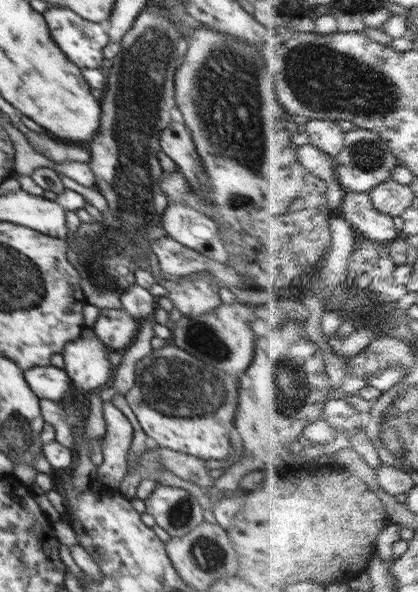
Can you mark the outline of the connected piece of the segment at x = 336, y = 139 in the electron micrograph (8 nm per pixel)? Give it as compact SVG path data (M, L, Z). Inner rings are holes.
M312 119L305 121L312 143L328 151L332 156L338 156L346 146L346 133L339 121L332 119Z

